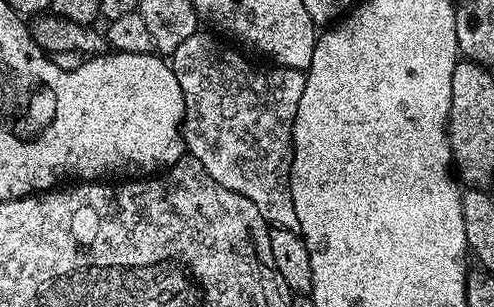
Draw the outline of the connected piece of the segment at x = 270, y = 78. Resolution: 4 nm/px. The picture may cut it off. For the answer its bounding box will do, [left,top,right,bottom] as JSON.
[171,32,305,231]

